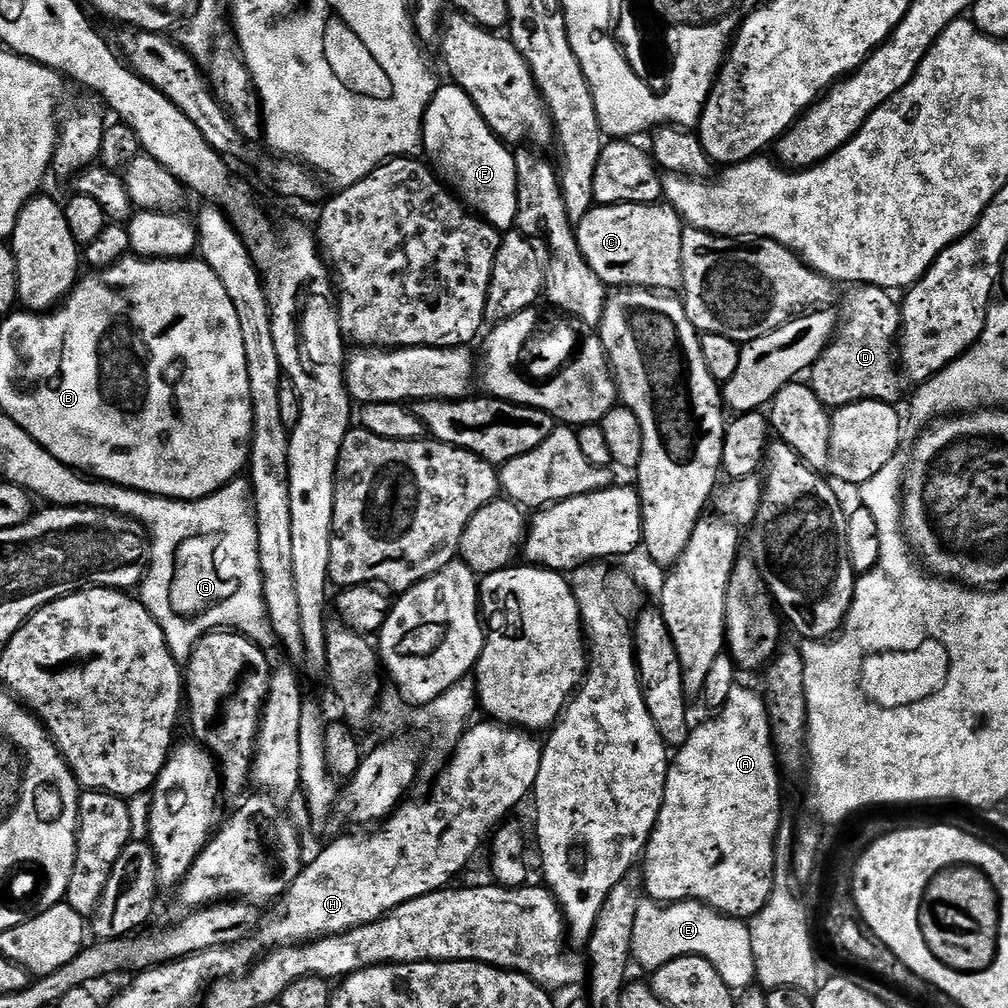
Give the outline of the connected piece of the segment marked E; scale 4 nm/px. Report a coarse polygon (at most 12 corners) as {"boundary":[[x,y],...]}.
{"boundary":[[693,899],[641,903],[632,947],[657,965],[705,956],[756,980],[749,925]]}

